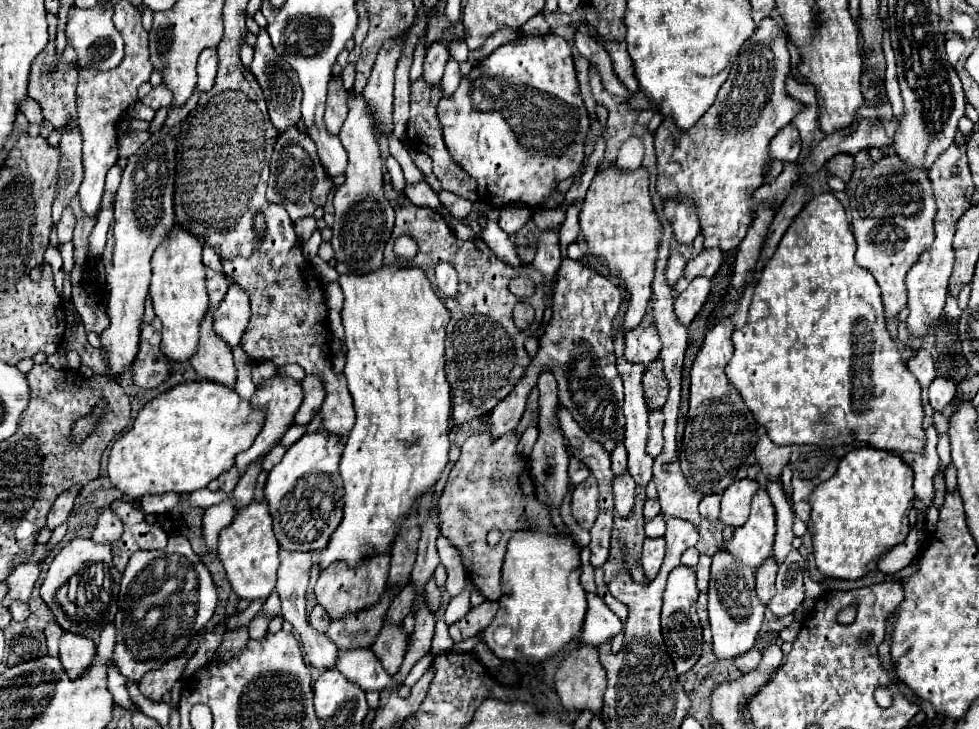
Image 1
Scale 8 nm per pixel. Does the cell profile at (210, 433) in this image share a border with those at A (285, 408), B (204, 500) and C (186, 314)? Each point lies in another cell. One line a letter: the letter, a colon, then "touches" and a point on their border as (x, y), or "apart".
A: touches (257, 433)
B: touches (196, 490)
C: apart

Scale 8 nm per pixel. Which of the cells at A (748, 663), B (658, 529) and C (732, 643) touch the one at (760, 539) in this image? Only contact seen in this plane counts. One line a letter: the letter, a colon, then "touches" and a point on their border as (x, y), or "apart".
A: apart
B: apart
C: touches (736, 559)

